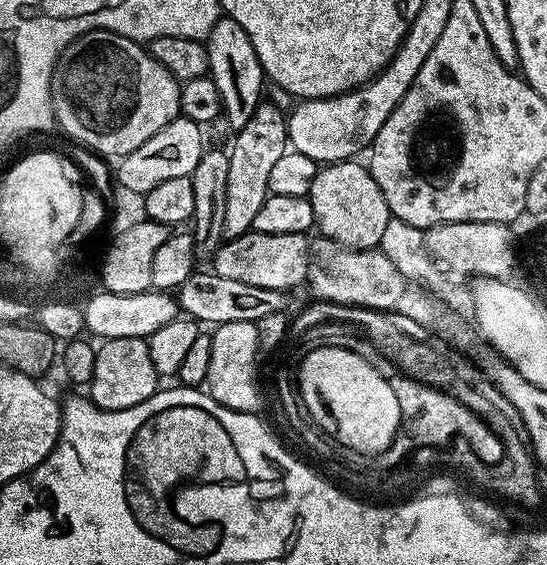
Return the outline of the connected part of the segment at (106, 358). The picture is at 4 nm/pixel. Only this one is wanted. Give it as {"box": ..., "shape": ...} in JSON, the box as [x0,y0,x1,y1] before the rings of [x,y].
{"box":[88,338,160,410],"shape":[[[108,338],[97,347],[95,366],[88,385],[88,397],[105,410],[130,410],[148,400],[160,388],[160,375],[152,364],[145,338]]]}

